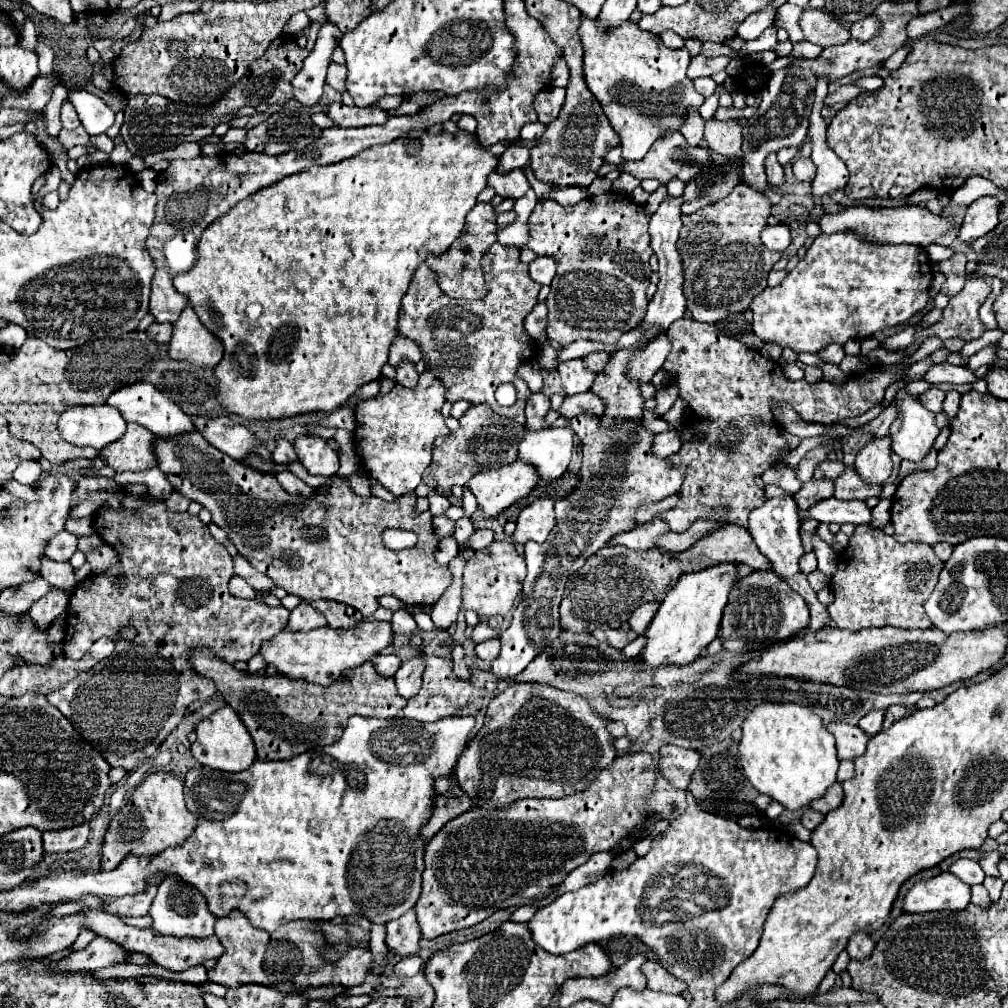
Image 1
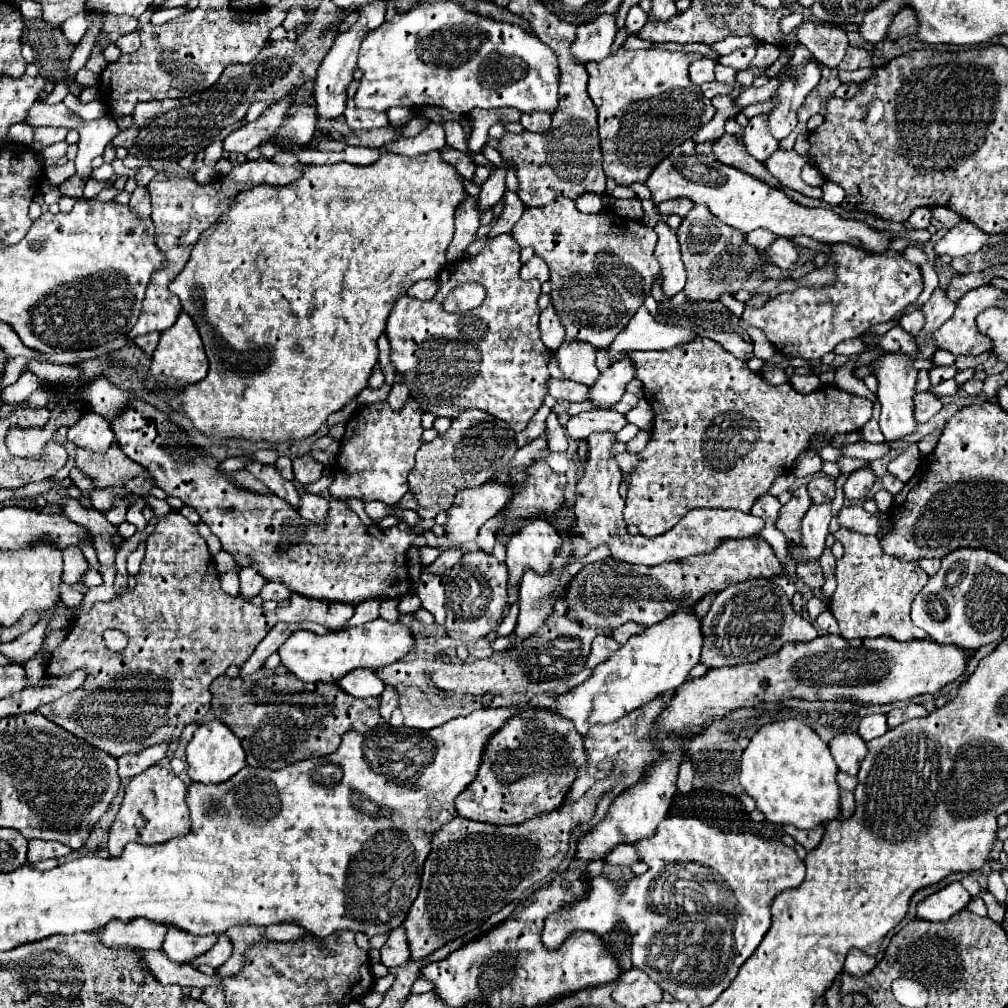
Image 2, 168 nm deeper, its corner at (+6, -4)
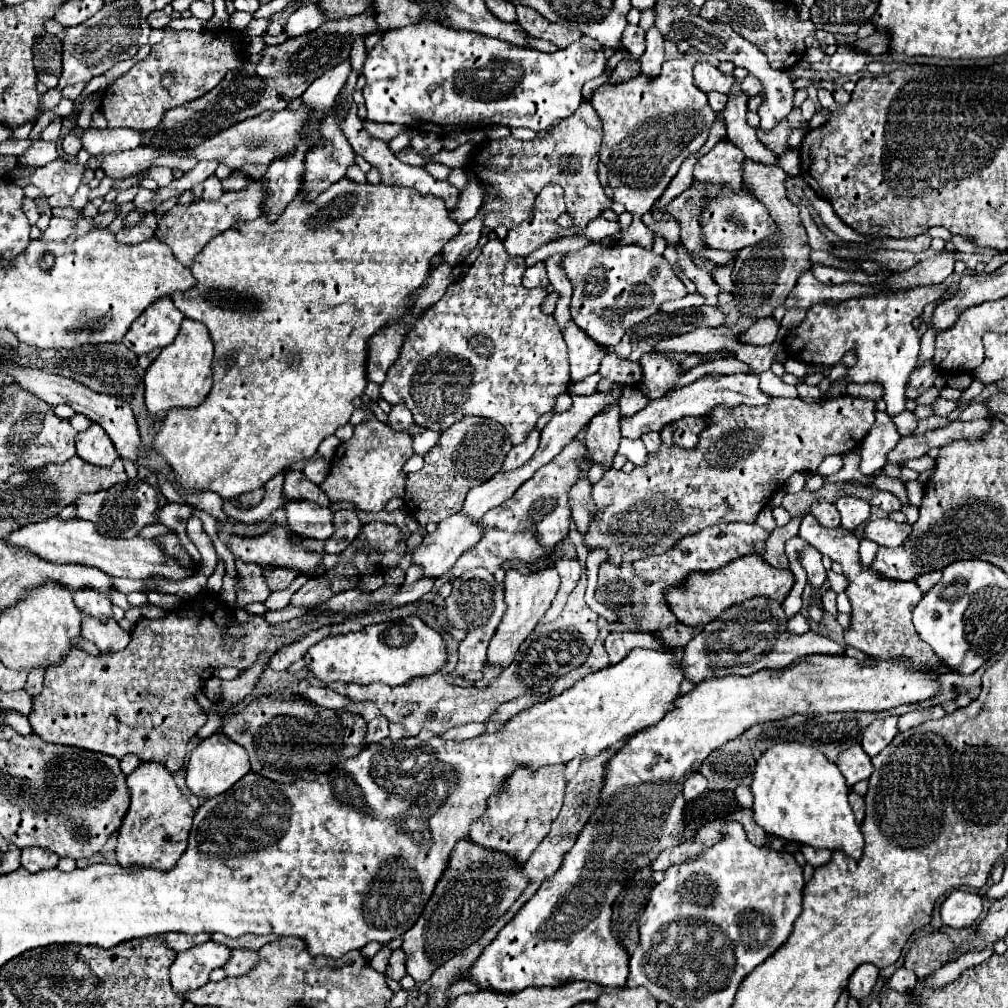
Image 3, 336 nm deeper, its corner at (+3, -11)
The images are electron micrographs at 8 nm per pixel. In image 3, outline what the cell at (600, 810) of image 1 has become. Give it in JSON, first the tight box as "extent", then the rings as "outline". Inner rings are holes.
{"extent":[403,839,527,983],"outline":[[[463,839],[457,843],[457,847],[453,849],[449,867],[445,869],[443,879],[437,883],[431,901],[427,903],[425,911],[421,913],[421,917],[417,919],[417,923],[403,935],[403,951],[405,951],[405,967],[407,973],[417,981],[423,983],[433,975],[433,969],[437,969],[439,965],[443,965],[445,961],[449,961],[451,957],[455,957],[457,953],[461,953],[463,949],[467,949],[469,945],[473,945],[523,893],[523,889],[527,887],[527,877],[523,877],[523,867],[513,859],[513,857],[505,857],[503,853],[497,851],[487,851],[481,849],[479,845],[475,845],[469,839]]]}

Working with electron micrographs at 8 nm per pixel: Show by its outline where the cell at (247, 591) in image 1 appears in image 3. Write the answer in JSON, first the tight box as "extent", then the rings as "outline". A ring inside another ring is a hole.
{"extent":[265,567,299,591],"outline":[[[277,567],[269,575],[265,575],[265,581],[267,581],[271,591],[279,591],[279,589],[287,589],[297,575],[299,573],[295,569],[281,569],[281,567]]]}

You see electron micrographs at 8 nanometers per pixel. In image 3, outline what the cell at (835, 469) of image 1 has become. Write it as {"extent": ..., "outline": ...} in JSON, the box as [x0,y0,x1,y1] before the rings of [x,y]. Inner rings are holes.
{"extent":[811,501,839,527],"outline":[[[815,501],[811,507],[811,513],[817,517],[817,521],[823,527],[839,527],[839,513],[837,507],[829,501]]]}

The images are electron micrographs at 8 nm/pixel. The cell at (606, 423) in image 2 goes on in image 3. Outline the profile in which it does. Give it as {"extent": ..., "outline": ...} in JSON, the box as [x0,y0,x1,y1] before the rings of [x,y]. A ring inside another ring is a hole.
{"extent":[621,373,771,439],"outline":[[[741,373],[741,375],[723,375],[719,379],[709,379],[709,377],[701,377],[695,383],[671,391],[665,397],[653,399],[645,409],[641,409],[639,413],[635,413],[629,419],[621,419],[621,435],[625,439],[639,439],[643,433],[649,431],[661,431],[665,425],[681,419],[683,415],[697,415],[703,417],[709,411],[713,411],[715,407],[737,407],[737,405],[767,405],[771,401],[771,395],[763,393],[759,389],[759,377],[755,373]]]}

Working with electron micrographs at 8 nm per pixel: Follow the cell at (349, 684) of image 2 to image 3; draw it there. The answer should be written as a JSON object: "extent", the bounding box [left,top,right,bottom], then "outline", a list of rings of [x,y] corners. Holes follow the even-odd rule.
{"extent":[301,687,349,709],"outline":[[[309,687],[301,693],[301,697],[305,697],[305,701],[311,701],[313,705],[327,709],[347,709],[349,705],[349,699],[345,695],[339,695],[327,687]]]}

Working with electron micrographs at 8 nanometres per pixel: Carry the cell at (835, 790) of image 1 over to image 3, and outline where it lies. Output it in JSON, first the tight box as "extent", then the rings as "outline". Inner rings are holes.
{"extent":[849,791,865,823],"outline":[[[851,791],[851,793],[849,793],[849,803],[851,803],[851,807],[853,807],[855,819],[857,819],[859,823],[863,823],[863,819],[865,819],[865,801],[863,801],[863,797]]]}

